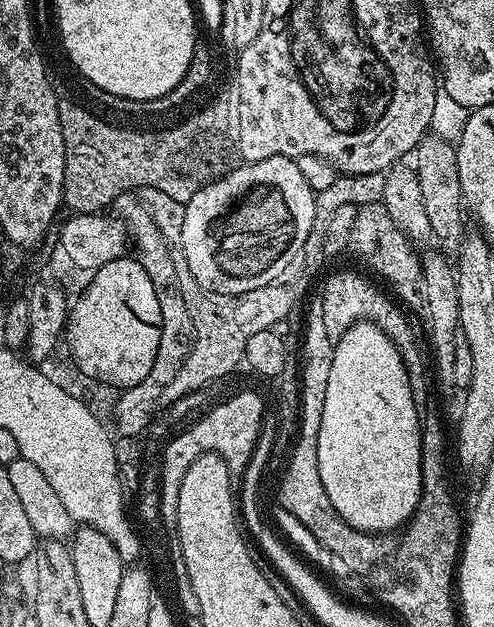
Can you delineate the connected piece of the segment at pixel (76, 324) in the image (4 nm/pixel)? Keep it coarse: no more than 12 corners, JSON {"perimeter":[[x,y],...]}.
{"perimeter":[[133,256],[92,271],[64,345],[95,382],[146,379],[154,285]]}

